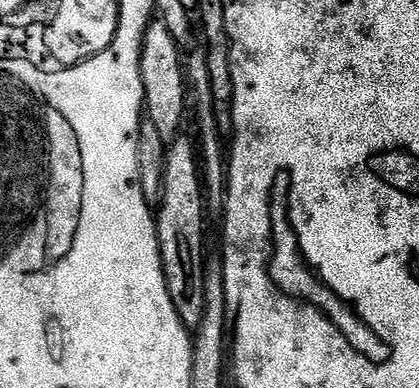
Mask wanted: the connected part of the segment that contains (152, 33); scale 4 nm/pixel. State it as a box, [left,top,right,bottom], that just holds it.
[139,19,189,139]

